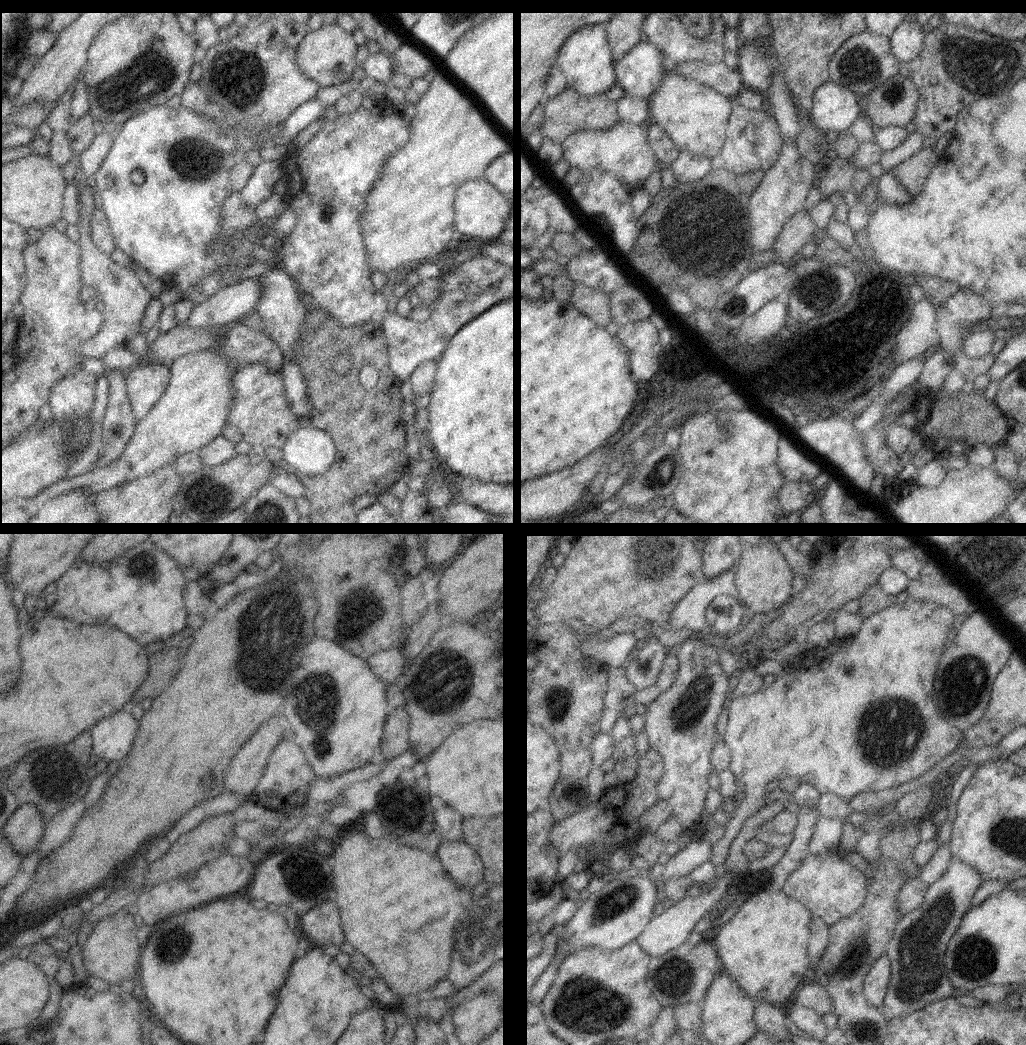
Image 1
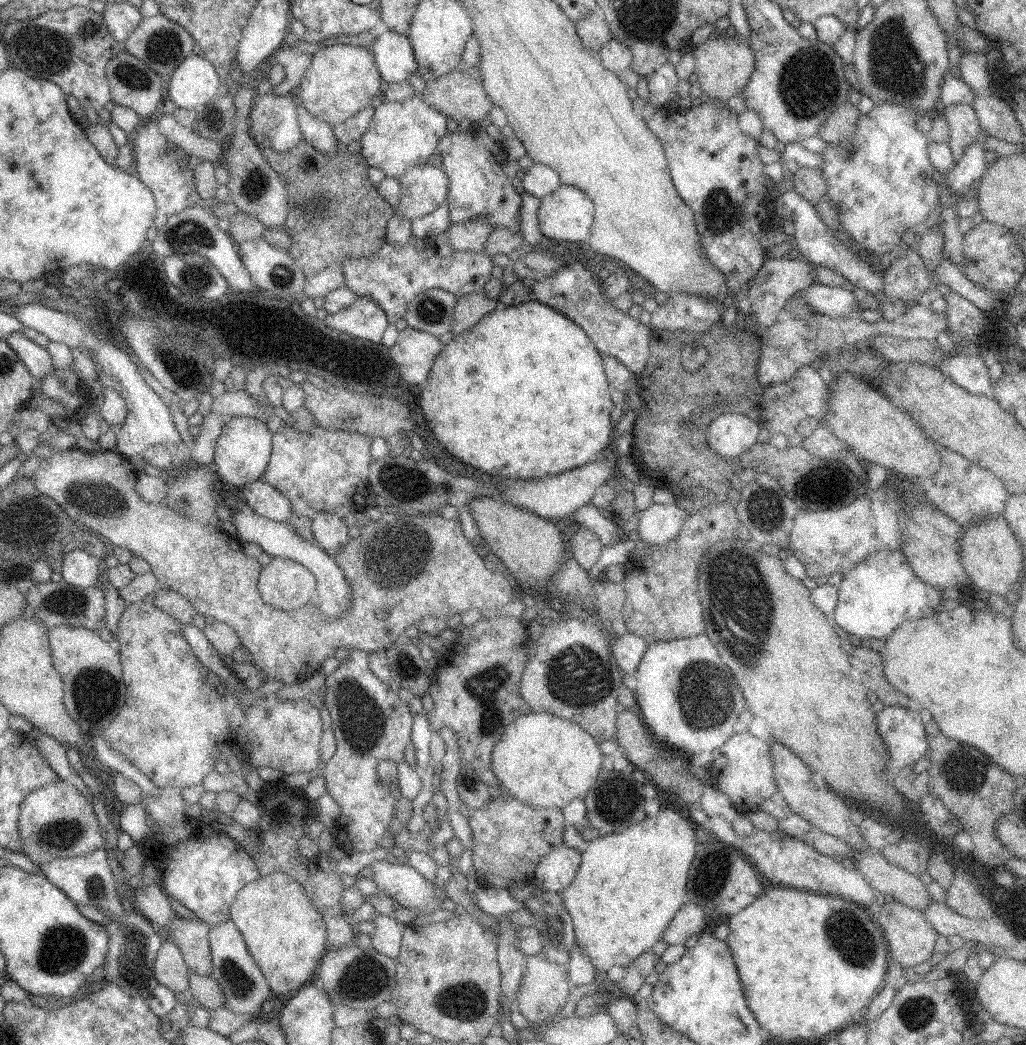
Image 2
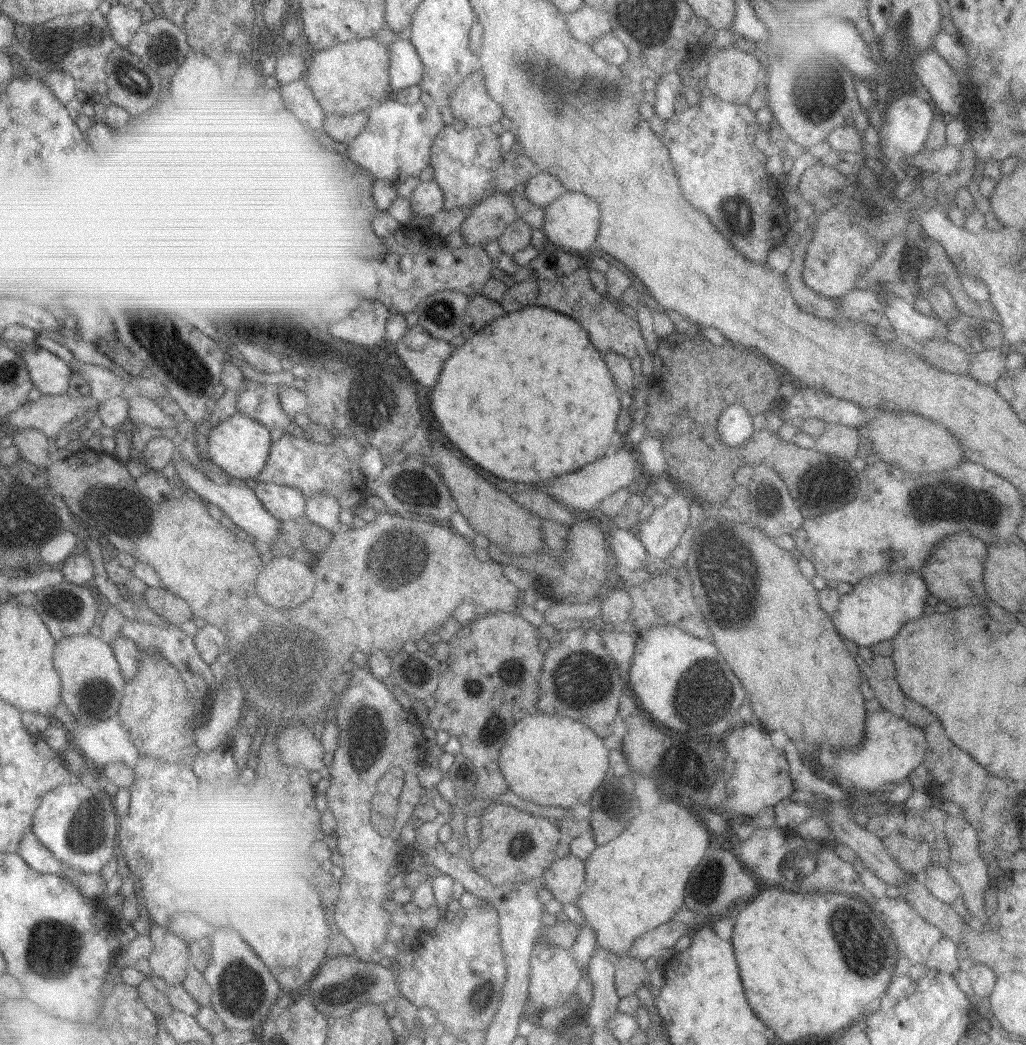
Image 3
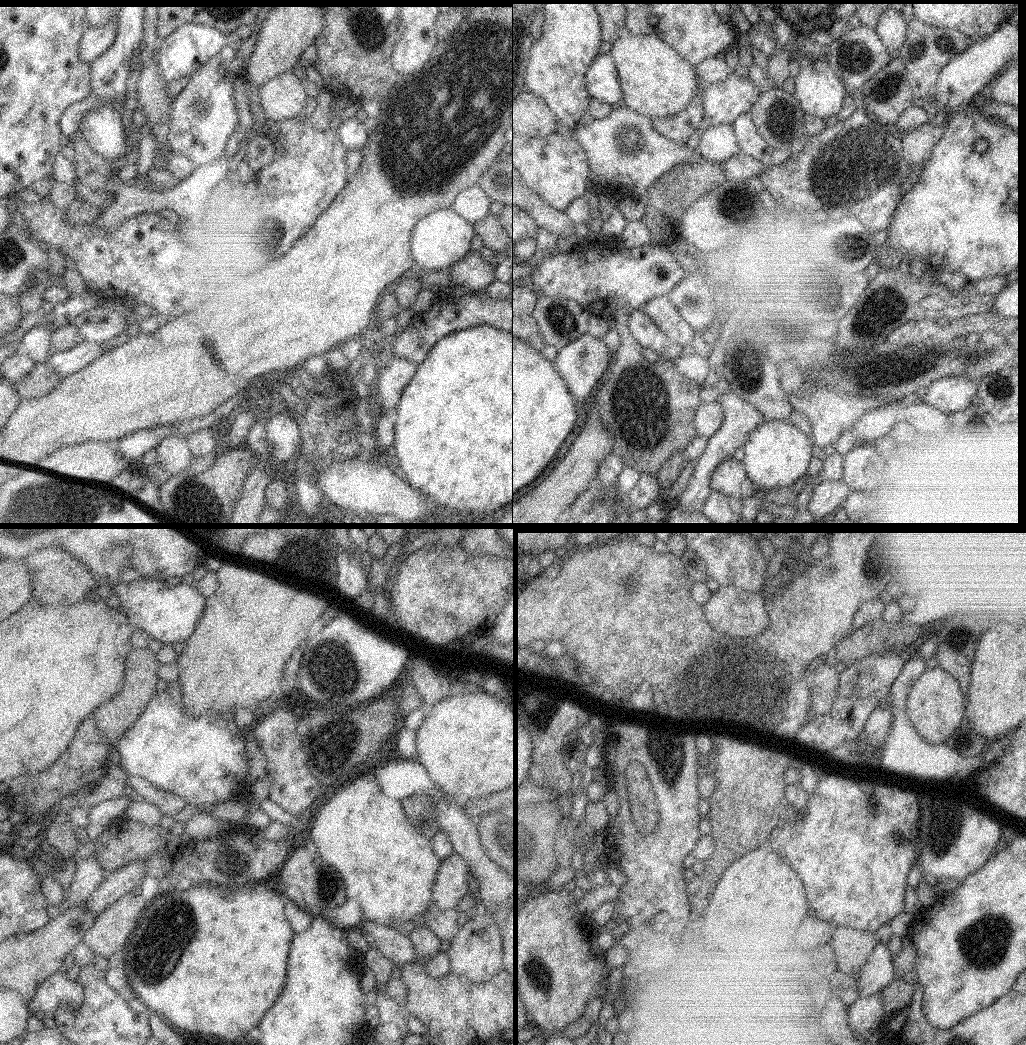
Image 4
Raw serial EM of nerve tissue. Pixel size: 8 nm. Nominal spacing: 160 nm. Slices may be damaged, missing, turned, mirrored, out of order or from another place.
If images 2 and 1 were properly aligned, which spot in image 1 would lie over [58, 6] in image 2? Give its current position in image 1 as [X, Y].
[969, 24]

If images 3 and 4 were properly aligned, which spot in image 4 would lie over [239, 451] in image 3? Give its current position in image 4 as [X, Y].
[774, 463]

